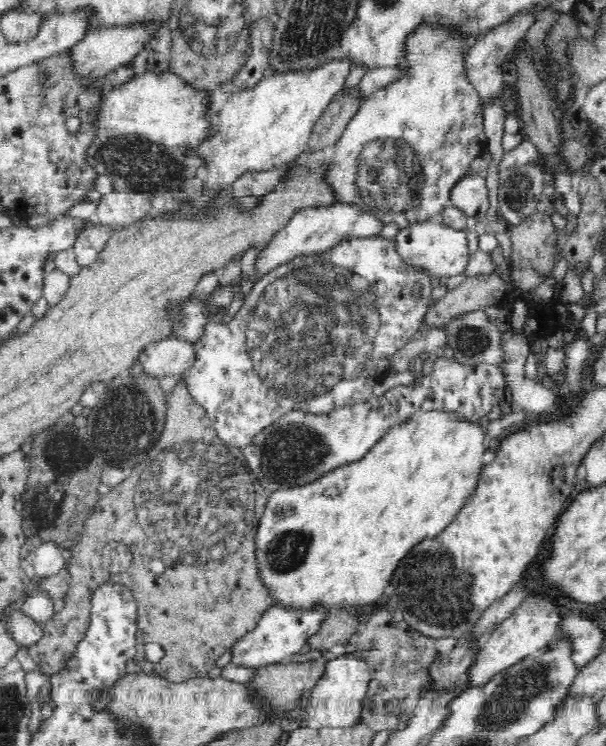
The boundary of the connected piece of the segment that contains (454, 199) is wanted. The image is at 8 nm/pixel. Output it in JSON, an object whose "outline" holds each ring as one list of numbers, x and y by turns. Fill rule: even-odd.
{"outline":[[467,174,454,186,450,204,460,208,468,217,485,220,490,208,490,192,483,174]]}

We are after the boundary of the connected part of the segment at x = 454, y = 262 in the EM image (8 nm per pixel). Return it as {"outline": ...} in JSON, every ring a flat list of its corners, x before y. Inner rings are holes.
{"outline":[[440,216,428,219,426,222,413,223,409,227,404,226,400,234,395,237,395,242,398,253,404,257,406,263,422,265,427,274,438,279,461,275,466,271,470,258,468,234,464,229,446,225]]}

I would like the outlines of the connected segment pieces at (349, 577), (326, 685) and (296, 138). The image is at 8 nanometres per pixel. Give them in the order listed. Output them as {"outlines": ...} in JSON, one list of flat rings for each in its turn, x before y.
{"outlines":[[[417,410,409,414,410,418,404,418,400,424,393,424,382,435,382,438,362,457,354,462,340,465,338,468,327,472,324,476,304,486,286,487,285,489,268,492,267,503,258,524,256,534,256,557,260,563,262,581,272,591,276,603,288,607,313,607,324,605,332,609,346,610,349,606,364,606,376,602,381,598,384,588,391,584,391,578,397,569,403,556,408,550,418,544,424,538,432,538,434,534,440,534,454,516,468,504,468,500,476,494,476,486,480,482,482,470,484,470,484,454,488,450,488,432,480,422,467,420,466,416,454,413,454,411]],[[344,654,327,665,324,675,308,693,306,712,307,726,314,730,320,728,348,728,358,723,361,718,363,703,367,702,371,673,364,660,355,654]],[[344,55,318,63,311,69,267,73,252,90,242,90,232,94,220,112,211,117,213,136,199,149,199,154,207,162,204,168,208,171,208,178,204,186,212,186,212,189,232,186,234,180,248,170,270,171,291,163,302,152,304,153,308,148,314,125,334,100,334,96,344,90,352,68,354,68,354,59,350,55]]]}

